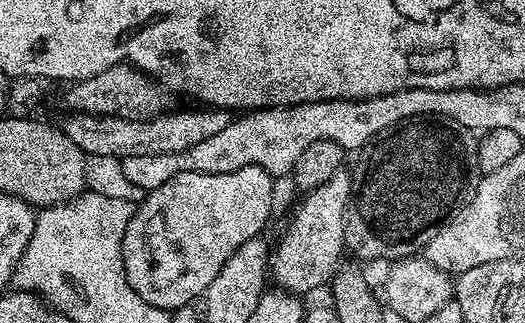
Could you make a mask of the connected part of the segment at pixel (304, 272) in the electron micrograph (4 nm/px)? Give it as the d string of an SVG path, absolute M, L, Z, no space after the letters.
M341 168L327 179L327 183L319 183L308 190L301 201L301 206L293 215L281 242L275 245L271 255L271 277L278 281L280 288L286 293L306 295L320 285L328 286L333 274L342 264L341 253L345 247L345 212L351 199L352 172Z

